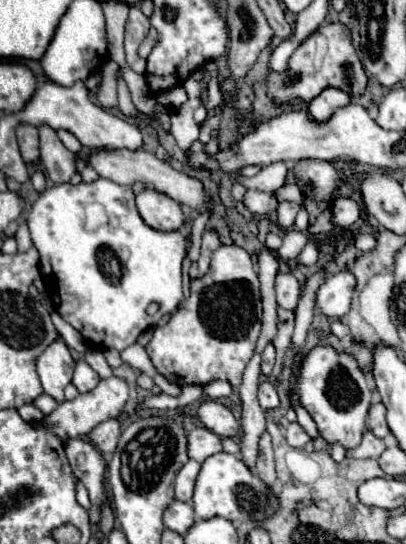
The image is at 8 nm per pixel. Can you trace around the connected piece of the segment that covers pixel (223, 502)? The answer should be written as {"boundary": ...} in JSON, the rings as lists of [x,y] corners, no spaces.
{"boundary":[[[219,452],[209,456],[201,464],[201,472],[197,476],[195,494],[193,494],[193,510],[197,518],[209,520],[213,516],[221,516],[225,520],[253,522],[261,524],[265,518],[273,516],[279,510],[279,498],[267,488],[267,484],[253,474],[247,464],[227,452]]]}

